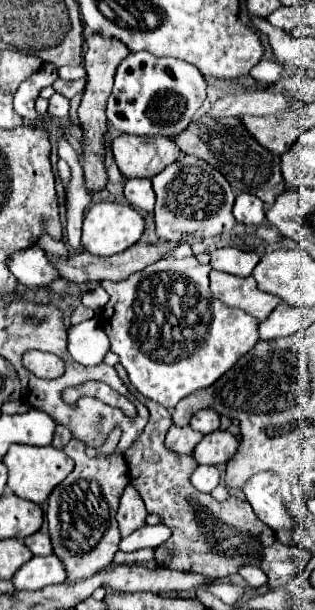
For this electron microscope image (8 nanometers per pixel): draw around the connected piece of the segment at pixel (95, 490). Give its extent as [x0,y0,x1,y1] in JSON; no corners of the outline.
[48,439,128,583]

